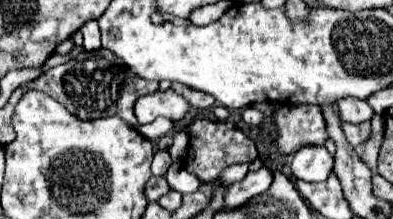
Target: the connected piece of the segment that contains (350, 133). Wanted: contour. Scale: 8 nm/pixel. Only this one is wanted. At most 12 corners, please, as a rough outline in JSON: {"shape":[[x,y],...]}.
{"shape":[[343,123],[351,147],[371,137],[371,123]]}

